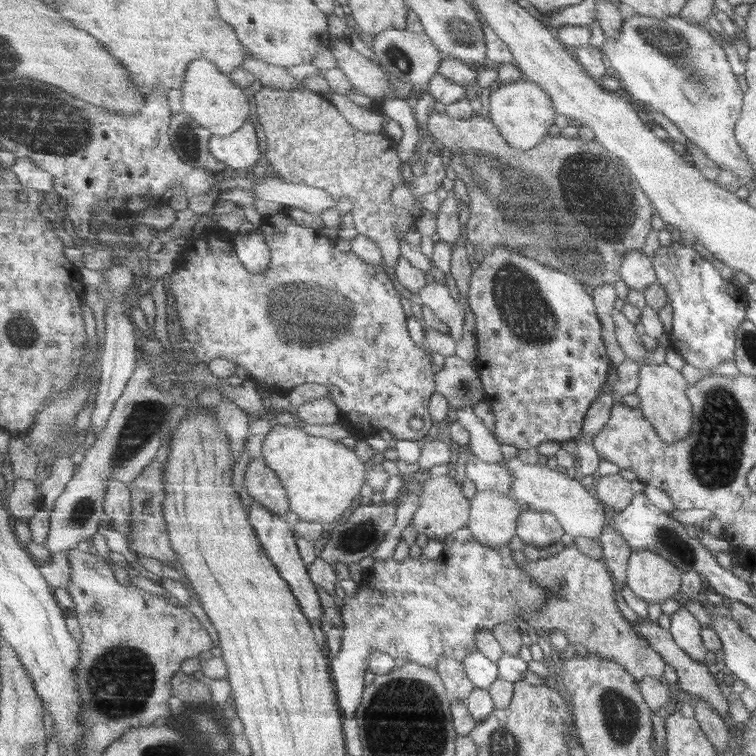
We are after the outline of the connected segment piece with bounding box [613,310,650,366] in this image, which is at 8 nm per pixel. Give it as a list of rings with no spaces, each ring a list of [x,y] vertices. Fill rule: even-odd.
[[[614,310],[613,313],[616,324],[616,338],[619,346],[623,348],[629,359],[643,366],[649,362],[650,354],[647,348],[641,344],[641,338],[635,330],[635,325],[627,318],[627,315],[621,310]]]

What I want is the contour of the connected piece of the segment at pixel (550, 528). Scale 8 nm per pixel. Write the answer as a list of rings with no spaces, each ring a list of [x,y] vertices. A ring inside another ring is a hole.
[[[528,509],[520,514],[518,536],[525,544],[533,544],[538,549],[549,548],[549,546],[559,543],[565,533],[566,530],[563,528],[562,523],[552,512],[537,512]]]

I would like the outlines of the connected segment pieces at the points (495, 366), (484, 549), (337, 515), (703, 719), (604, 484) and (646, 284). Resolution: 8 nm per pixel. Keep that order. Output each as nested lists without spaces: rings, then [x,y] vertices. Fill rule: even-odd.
[[[498,246],[491,255],[485,255],[484,260],[472,274],[470,291],[468,294],[468,304],[475,313],[477,319],[477,333],[479,356],[475,362],[477,371],[481,378],[483,388],[486,390],[486,400],[490,404],[493,414],[495,414],[496,439],[501,444],[510,444],[517,449],[530,449],[538,447],[542,442],[547,441],[571,441],[575,436],[582,433],[587,412],[595,399],[599,399],[607,377],[613,369],[612,362],[607,353],[607,348],[603,342],[602,333],[603,325],[594,303],[593,295],[589,296],[585,286],[579,280],[557,272],[549,266],[539,264],[537,260],[531,260],[521,254],[509,252],[506,246]]]
[[[467,527],[450,534],[444,541],[444,549],[445,552],[443,552],[443,556],[439,557],[436,561],[429,560],[424,554],[416,558],[408,556],[402,561],[397,561],[393,557],[387,560],[374,560],[371,568],[359,582],[360,585],[357,594],[355,594],[355,596],[346,595],[343,598],[344,605],[341,608],[342,647],[340,654],[336,654],[332,658],[331,668],[334,674],[335,686],[338,686],[339,706],[343,709],[345,717],[355,717],[359,705],[362,704],[364,690],[366,689],[365,674],[367,674],[367,670],[370,670],[370,656],[372,656],[372,652],[380,650],[381,652],[389,653],[393,658],[403,658],[406,662],[418,662],[421,666],[428,666],[433,669],[438,668],[442,656],[455,658],[463,663],[464,660],[472,654],[472,650],[478,648],[476,634],[478,634],[479,629],[493,630],[493,627],[501,625],[501,623],[522,625],[530,610],[538,610],[538,608],[544,608],[544,606],[546,606],[548,599],[547,590],[535,579],[532,580],[532,576],[520,567],[520,563],[514,559],[514,551],[511,550],[508,545],[503,545],[499,548],[485,546],[482,542],[478,541],[478,538],[475,538],[473,531]]]
[[[273,424],[262,445],[263,458],[285,486],[290,496],[290,510],[297,514],[300,520],[328,524],[342,520],[343,514],[351,508],[353,500],[361,494],[361,488],[366,483],[367,464],[359,460],[351,447],[330,438],[307,434],[307,431],[288,424]]]
[[[691,696],[694,704],[694,718],[705,732],[706,737],[718,752],[725,754],[729,730],[723,719],[706,703]]]
[[[621,474],[603,476],[597,480],[596,496],[598,500],[617,511],[622,511],[631,504],[634,499],[631,482],[623,478]]]
[[[630,250],[622,262],[621,278],[637,292],[645,292],[657,281],[657,274],[653,268],[653,261],[641,250]]]

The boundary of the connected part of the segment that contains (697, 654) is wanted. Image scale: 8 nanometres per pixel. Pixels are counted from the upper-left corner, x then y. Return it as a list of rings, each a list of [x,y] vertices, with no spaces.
[[[680,606],[676,613],[671,616],[670,631],[675,642],[698,663],[703,663],[706,648],[700,639],[700,626],[695,616]]]

